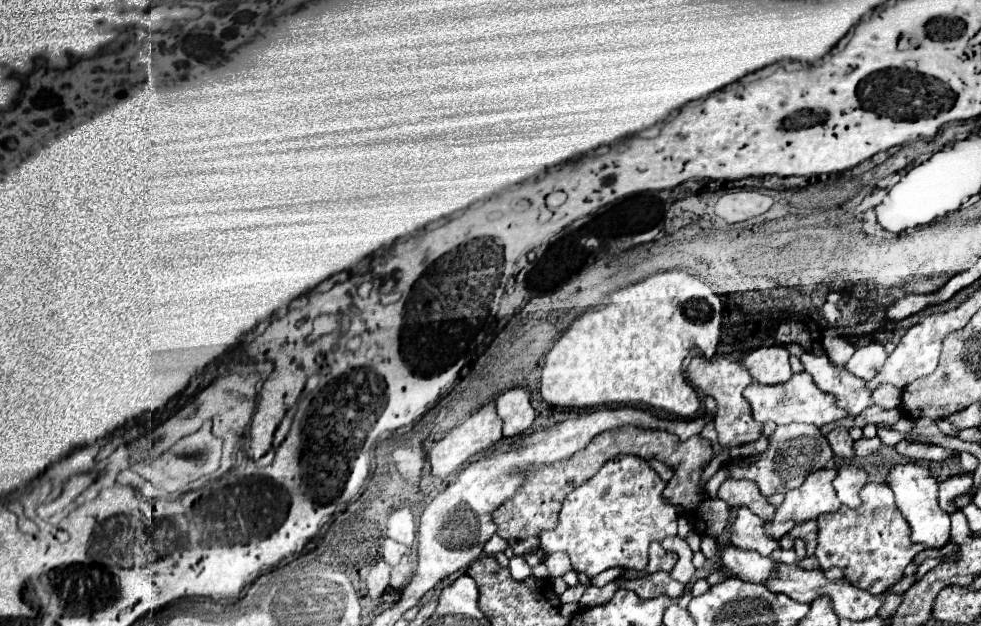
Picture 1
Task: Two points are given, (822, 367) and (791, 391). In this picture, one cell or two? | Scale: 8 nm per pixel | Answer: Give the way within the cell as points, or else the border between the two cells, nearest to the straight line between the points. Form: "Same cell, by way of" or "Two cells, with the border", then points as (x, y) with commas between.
Two cells, with the border (804, 370), (809, 373), (815, 385), (821, 391), (834, 396), (836, 404), (841, 409), (845, 409), (848, 416)

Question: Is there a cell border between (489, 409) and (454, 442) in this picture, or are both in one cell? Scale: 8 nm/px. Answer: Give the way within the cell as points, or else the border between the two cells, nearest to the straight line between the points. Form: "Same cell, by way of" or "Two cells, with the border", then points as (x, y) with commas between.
Same cell, by way of (479, 435)

